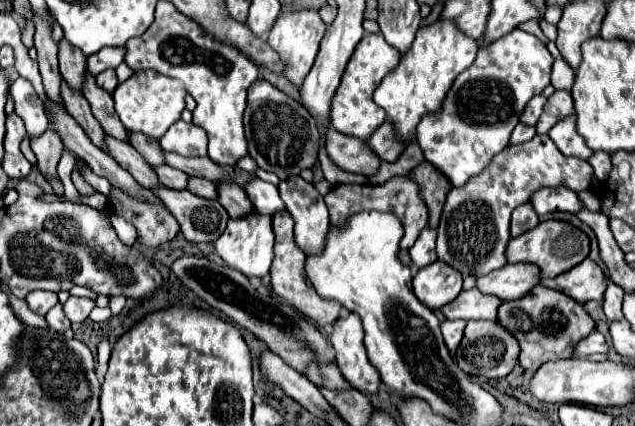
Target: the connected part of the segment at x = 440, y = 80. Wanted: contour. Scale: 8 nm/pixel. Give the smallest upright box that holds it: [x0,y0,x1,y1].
[373,20,477,140]

